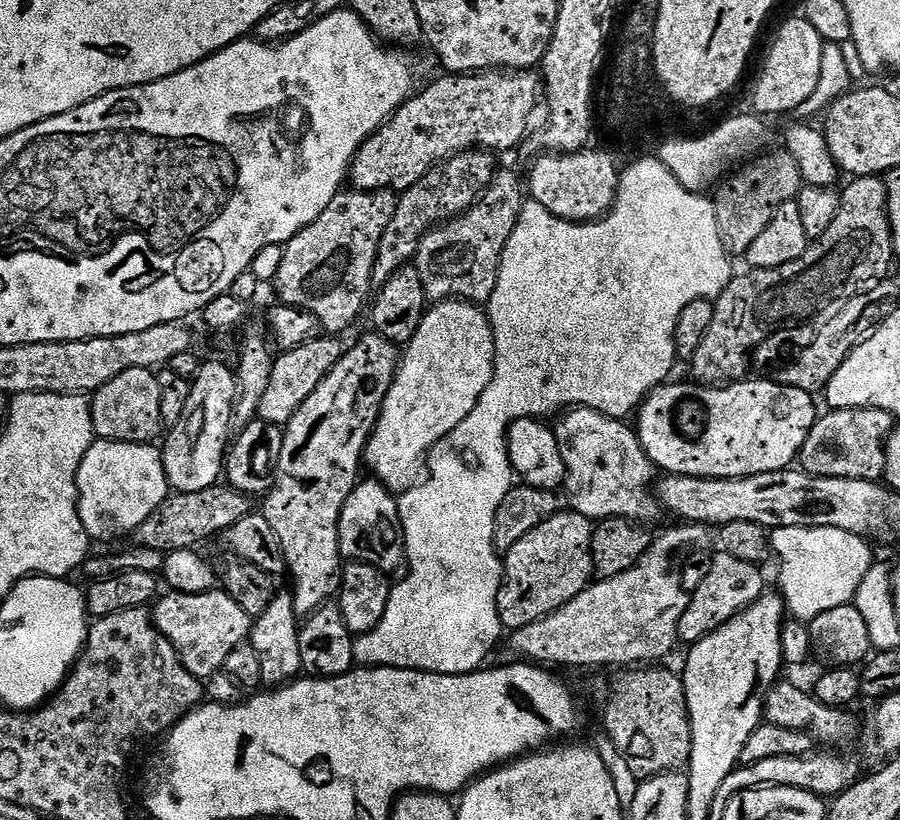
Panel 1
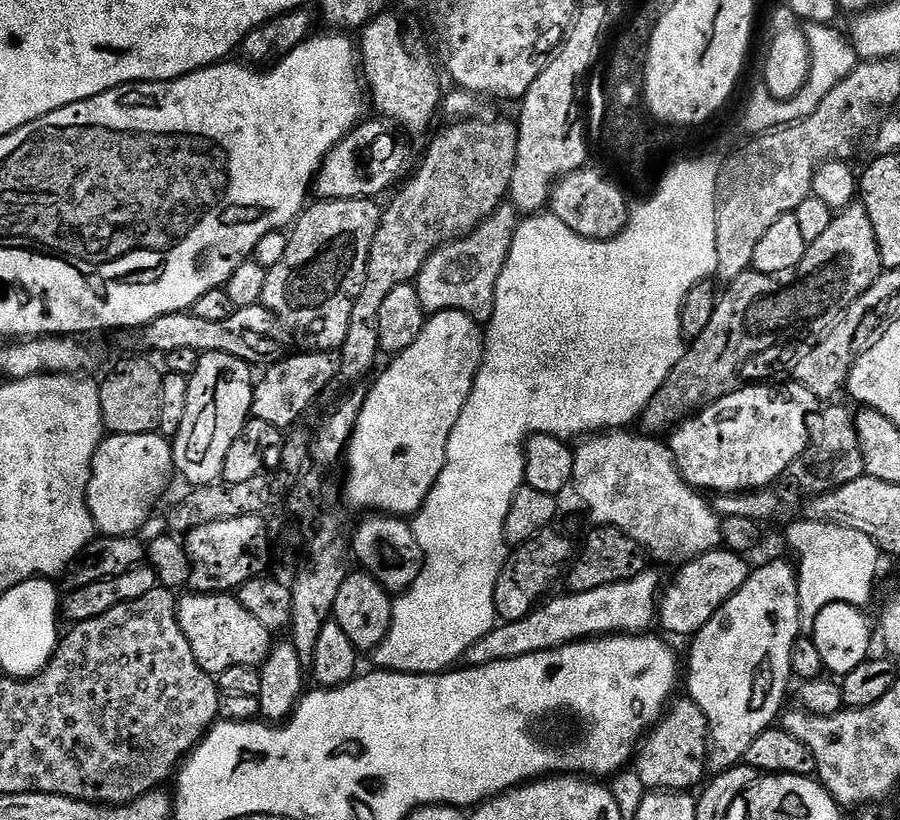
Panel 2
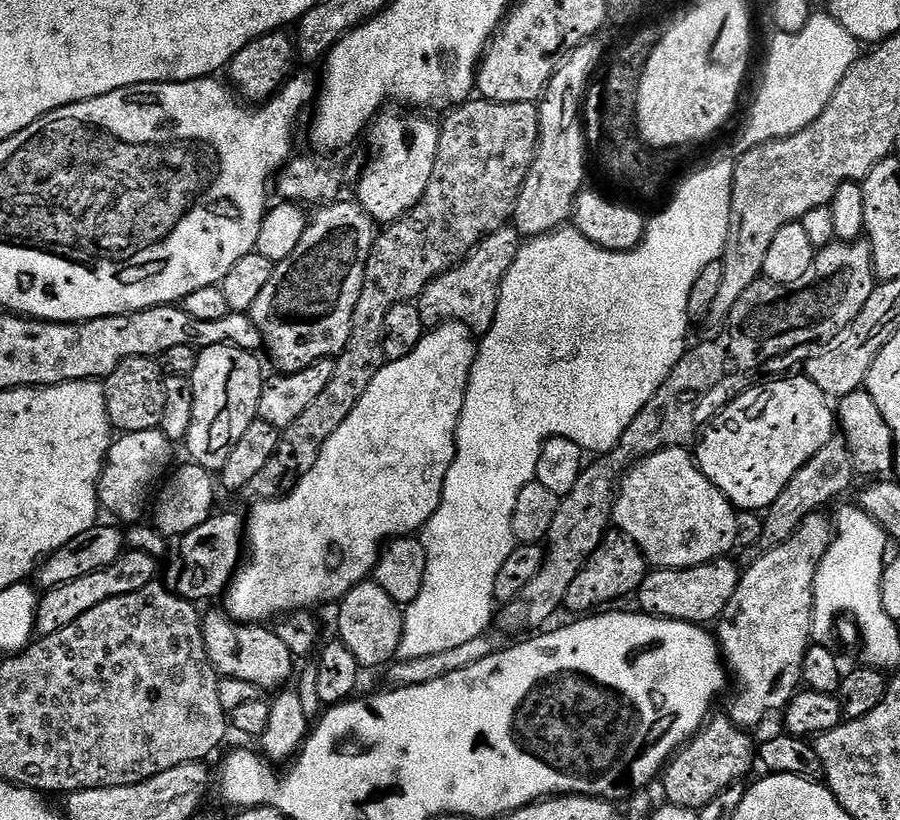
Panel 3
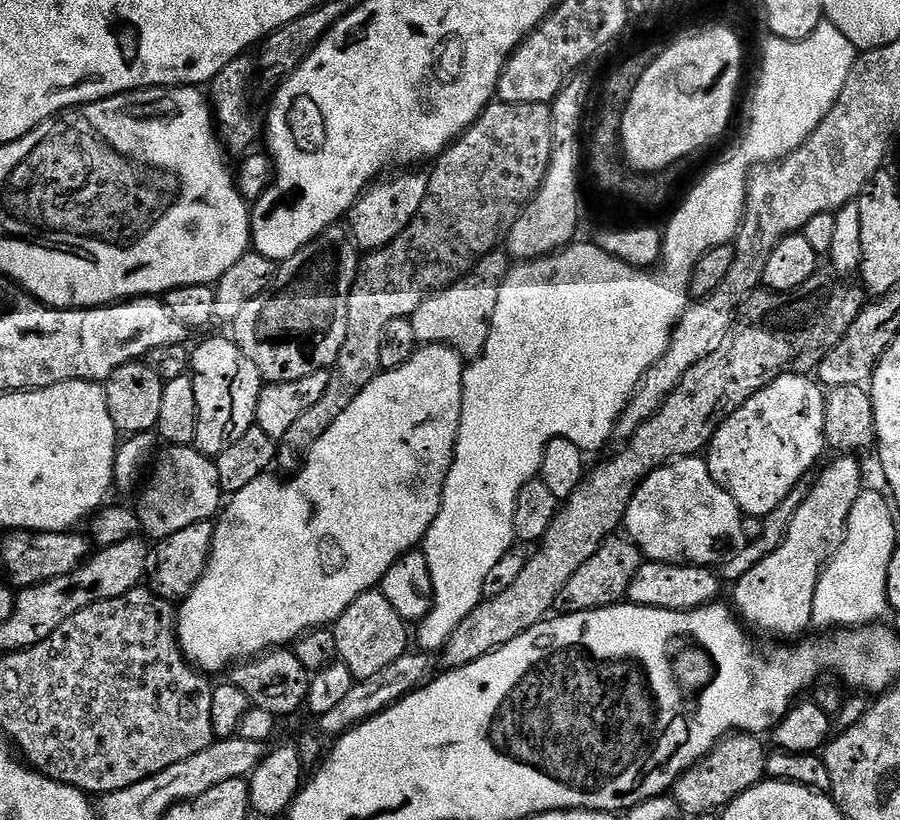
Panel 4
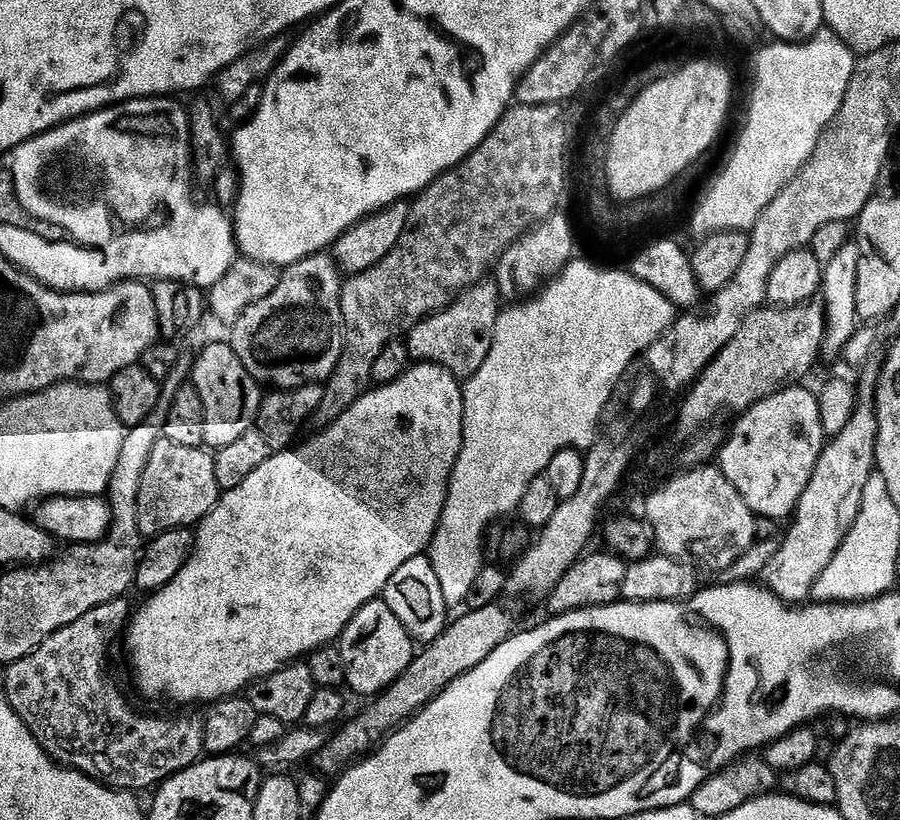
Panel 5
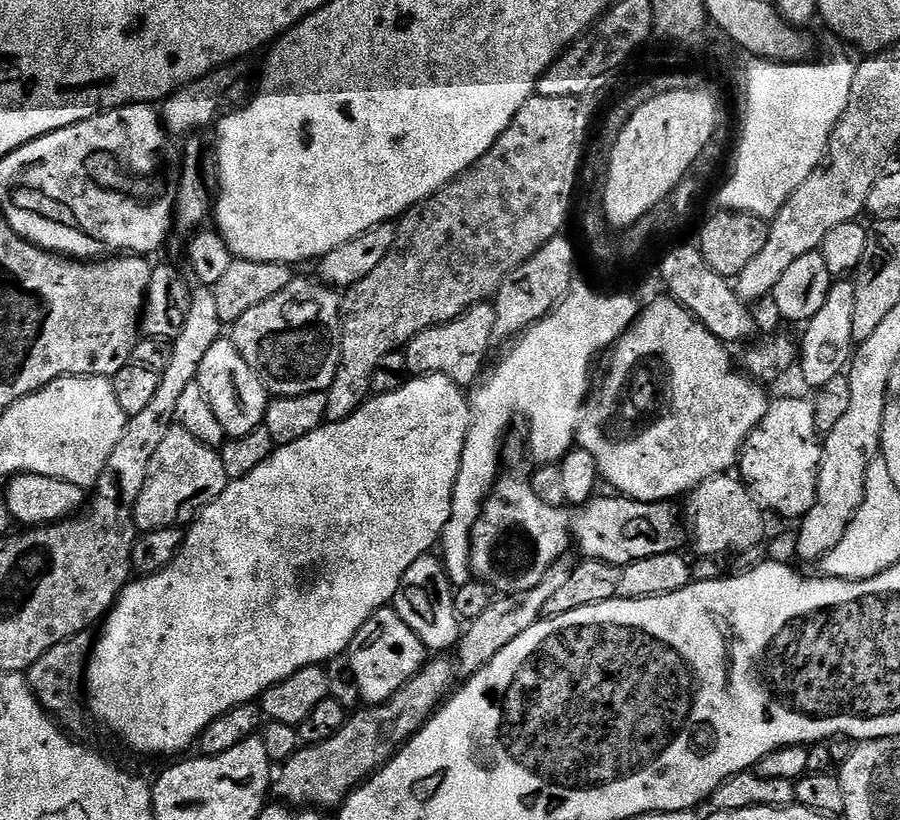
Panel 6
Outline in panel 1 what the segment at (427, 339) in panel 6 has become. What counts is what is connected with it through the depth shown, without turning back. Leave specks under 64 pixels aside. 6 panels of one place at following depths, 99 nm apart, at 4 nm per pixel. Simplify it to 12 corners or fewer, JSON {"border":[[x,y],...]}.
{"border":[[500,170],[468,211],[424,235],[429,301],[487,305],[525,203]]}

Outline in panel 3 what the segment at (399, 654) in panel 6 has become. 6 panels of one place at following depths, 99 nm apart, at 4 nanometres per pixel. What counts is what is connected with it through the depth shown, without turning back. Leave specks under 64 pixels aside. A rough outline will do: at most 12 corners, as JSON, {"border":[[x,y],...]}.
{"border":[[375,579],[339,601],[339,643],[361,669],[387,665],[404,614]]}

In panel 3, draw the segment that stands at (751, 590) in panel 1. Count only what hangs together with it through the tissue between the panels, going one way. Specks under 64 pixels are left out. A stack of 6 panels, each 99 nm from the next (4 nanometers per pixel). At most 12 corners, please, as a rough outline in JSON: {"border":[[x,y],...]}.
{"border":[[731,559],[657,568],[639,611],[701,626],[719,620],[742,575]]}

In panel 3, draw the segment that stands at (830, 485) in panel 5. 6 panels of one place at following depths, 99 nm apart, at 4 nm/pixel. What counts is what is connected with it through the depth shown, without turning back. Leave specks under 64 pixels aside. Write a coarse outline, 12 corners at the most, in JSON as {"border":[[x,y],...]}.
{"border":[[823,511],[743,569],[714,635],[752,730],[801,687]]}

